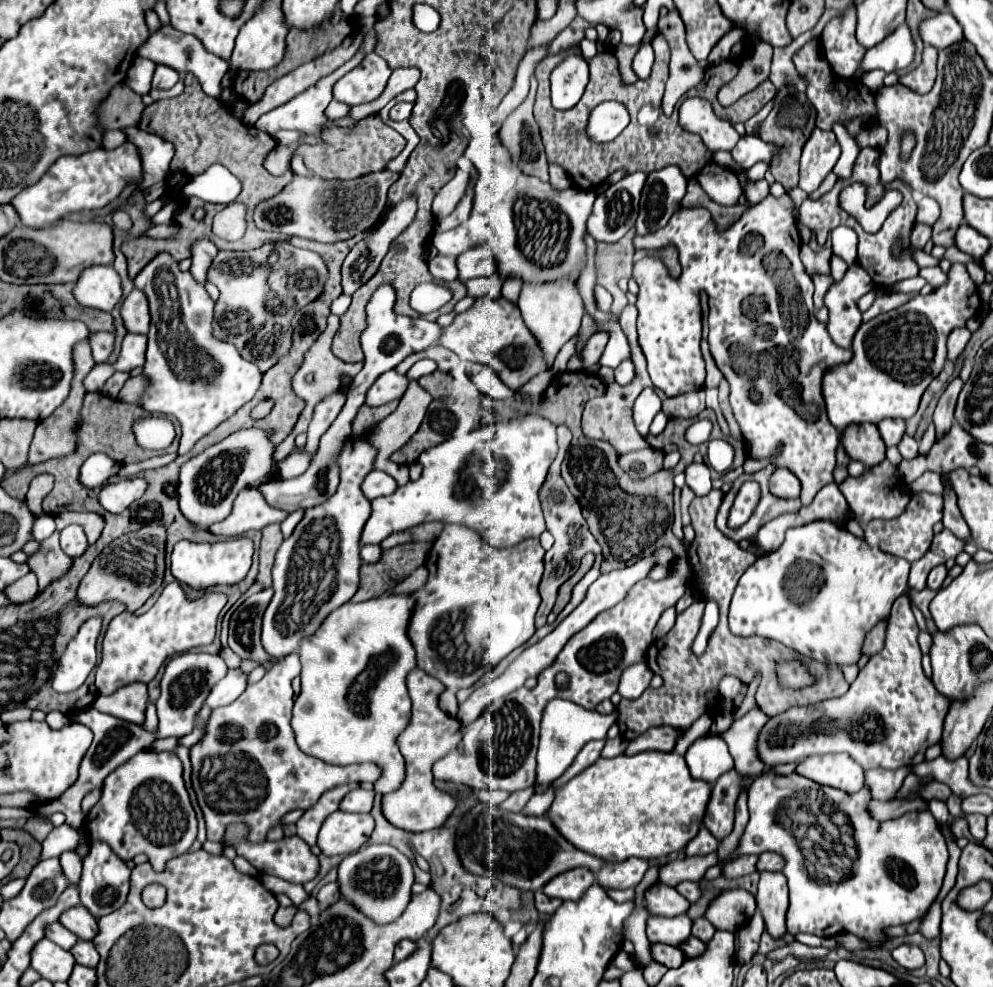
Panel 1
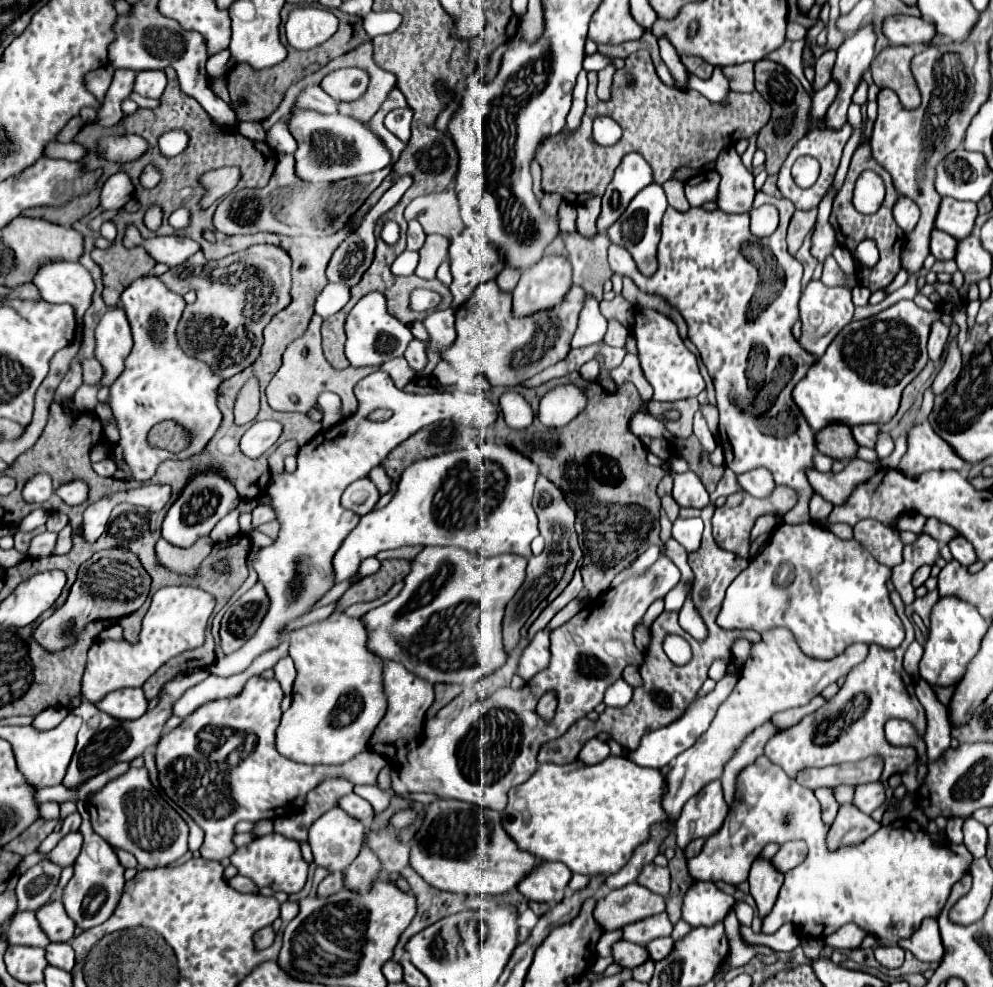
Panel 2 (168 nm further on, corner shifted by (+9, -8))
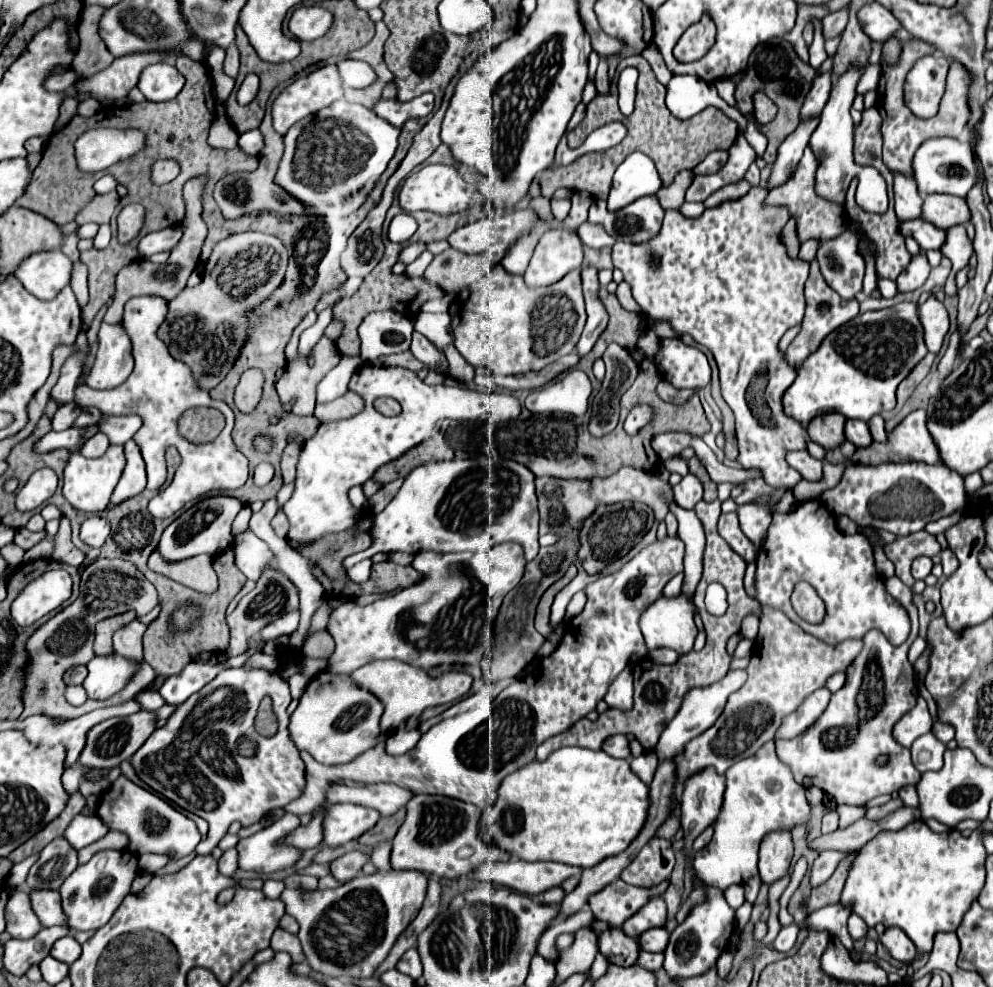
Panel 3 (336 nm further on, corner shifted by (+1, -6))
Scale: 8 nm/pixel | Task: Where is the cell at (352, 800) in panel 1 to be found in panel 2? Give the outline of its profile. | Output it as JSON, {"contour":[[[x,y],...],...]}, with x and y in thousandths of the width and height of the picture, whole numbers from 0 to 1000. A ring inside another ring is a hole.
{"contour":[[[351,803],[351,805],[343,807],[341,818],[347,824],[351,824],[353,828],[362,830],[362,832],[370,832],[372,828],[376,828],[376,818],[368,810],[364,810],[362,805],[358,805],[358,803]]]}

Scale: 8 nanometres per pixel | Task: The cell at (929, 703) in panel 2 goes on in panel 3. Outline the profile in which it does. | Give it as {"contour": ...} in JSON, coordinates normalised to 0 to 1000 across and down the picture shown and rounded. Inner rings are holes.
{"contour":[[[942,733],[940,735],[940,743],[942,743],[942,747],[944,749],[948,749],[950,753],[956,753],[962,745],[960,745],[960,737],[956,737],[956,735],[952,735],[952,733]]]}

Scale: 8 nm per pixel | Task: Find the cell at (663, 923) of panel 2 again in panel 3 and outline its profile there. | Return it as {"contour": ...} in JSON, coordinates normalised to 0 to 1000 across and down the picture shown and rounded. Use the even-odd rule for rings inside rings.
{"contour":[[[656,909],[650,919],[646,919],[639,927],[635,927],[627,937],[625,943],[633,949],[646,947],[646,943],[658,941],[658,939],[668,939],[672,931],[672,921],[670,913],[666,909]]]}

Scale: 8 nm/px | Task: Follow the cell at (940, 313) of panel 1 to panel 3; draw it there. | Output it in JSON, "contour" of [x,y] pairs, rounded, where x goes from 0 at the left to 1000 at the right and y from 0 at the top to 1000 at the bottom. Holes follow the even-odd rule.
{"contour":[[[921,307],[867,317],[835,337],[825,354],[803,372],[803,382],[787,404],[789,416],[807,431],[831,416],[875,427],[879,420],[901,412],[903,390],[932,360],[934,352]]]}

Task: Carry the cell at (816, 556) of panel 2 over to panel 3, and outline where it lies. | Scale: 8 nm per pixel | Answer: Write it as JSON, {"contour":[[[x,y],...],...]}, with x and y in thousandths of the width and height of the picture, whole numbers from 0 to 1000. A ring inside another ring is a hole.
{"contour":[[[815,506],[801,512],[795,520],[780,520],[772,538],[772,546],[762,562],[762,609],[766,613],[782,615],[797,629],[807,631],[813,641],[845,651],[847,647],[867,647],[875,635],[883,635],[899,653],[907,653],[915,643],[915,625],[911,617],[891,603],[889,589],[881,576],[877,552],[871,542],[851,542],[841,532],[841,522],[827,506]],[[813,589],[831,609],[833,623],[829,631],[815,633],[797,615],[797,601],[801,591]]]}

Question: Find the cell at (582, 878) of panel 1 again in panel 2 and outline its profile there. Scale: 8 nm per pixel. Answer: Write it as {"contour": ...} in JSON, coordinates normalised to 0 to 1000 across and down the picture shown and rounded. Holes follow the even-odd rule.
{"contour":[[[549,872],[549,880],[539,880],[539,884],[529,889],[521,901],[529,907],[533,913],[541,915],[553,915],[559,917],[561,913],[567,911],[569,901],[575,893],[575,880],[567,874],[553,874]]]}

